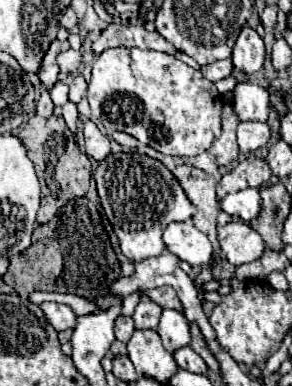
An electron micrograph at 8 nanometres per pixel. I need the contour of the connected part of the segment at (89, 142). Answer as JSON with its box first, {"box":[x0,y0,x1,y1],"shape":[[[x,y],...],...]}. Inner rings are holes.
{"box":[83,121,111,161],"shape":[[[85,121],[83,133],[85,133],[85,153],[95,161],[103,161],[111,153],[109,139],[97,129],[93,121]]]}

